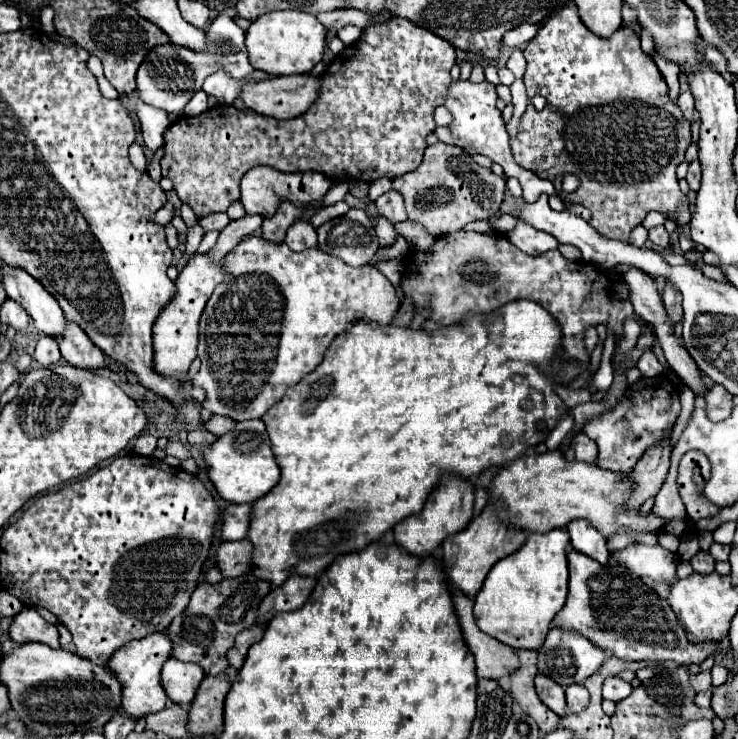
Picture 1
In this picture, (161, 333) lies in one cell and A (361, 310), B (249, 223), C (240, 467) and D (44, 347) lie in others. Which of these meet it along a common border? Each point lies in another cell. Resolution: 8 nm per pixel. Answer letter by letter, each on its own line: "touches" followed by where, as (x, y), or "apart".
A: touches (206, 305)
B: touches (214, 257)
C: apart
D: apart

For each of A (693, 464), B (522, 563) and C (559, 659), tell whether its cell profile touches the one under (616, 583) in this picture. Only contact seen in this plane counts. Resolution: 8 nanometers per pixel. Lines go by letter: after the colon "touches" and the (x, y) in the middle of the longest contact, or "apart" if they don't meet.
A: apart
B: touches (567, 586)
C: touches (580, 636)

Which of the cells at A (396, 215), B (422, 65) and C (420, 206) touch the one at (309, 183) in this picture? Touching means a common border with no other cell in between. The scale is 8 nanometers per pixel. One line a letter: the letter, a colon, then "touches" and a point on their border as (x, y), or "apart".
A: apart
B: touches (283, 171)
C: apart

